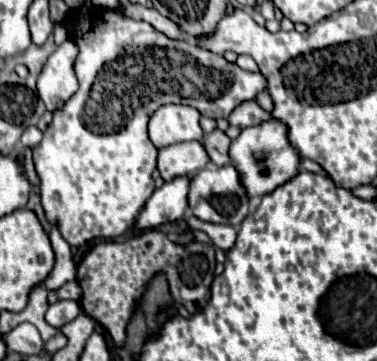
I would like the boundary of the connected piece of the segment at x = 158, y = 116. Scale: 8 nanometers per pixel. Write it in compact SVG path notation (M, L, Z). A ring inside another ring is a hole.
M162 105L150 117L148 135L160 149L180 141L198 141L204 133L200 129L200 113L188 105Z

